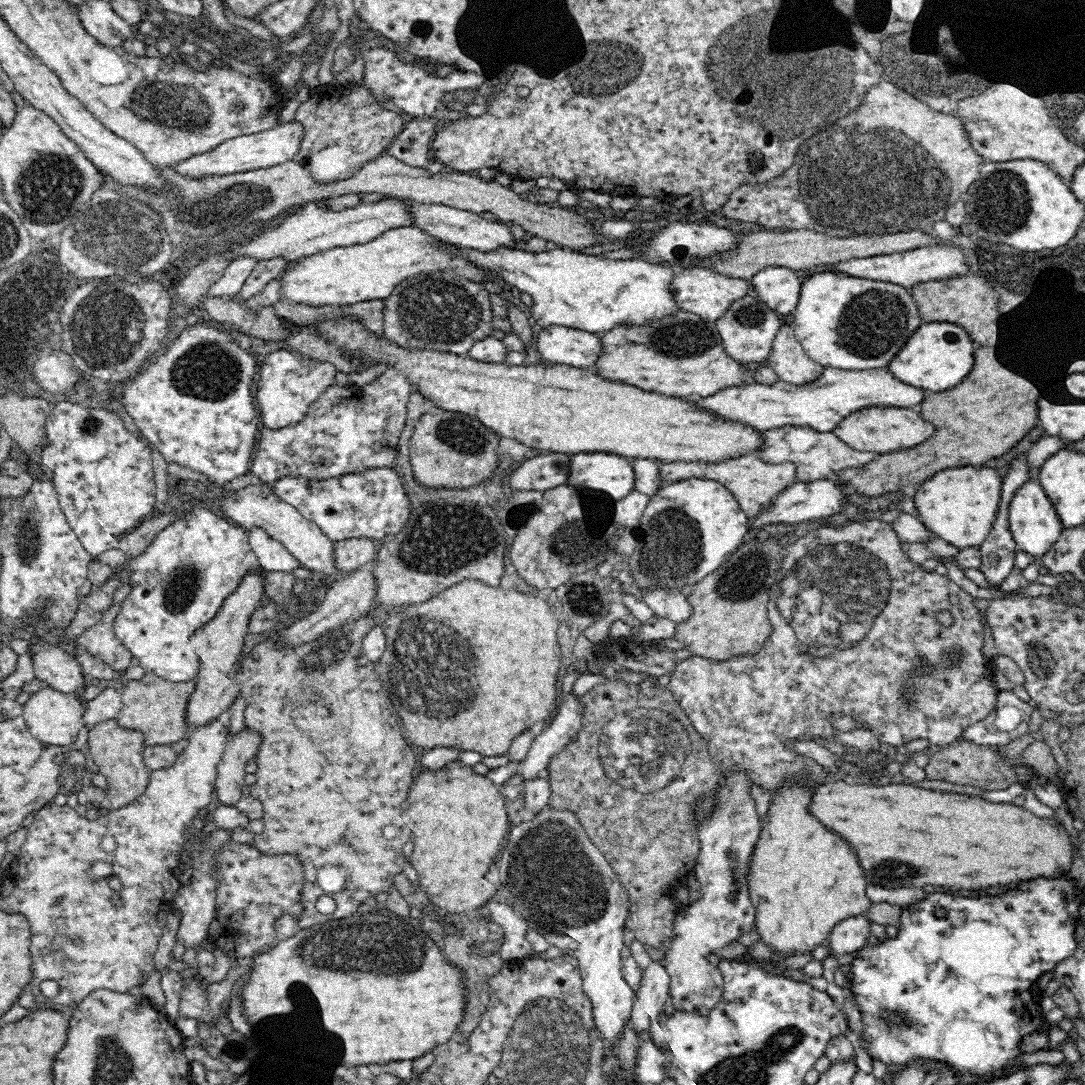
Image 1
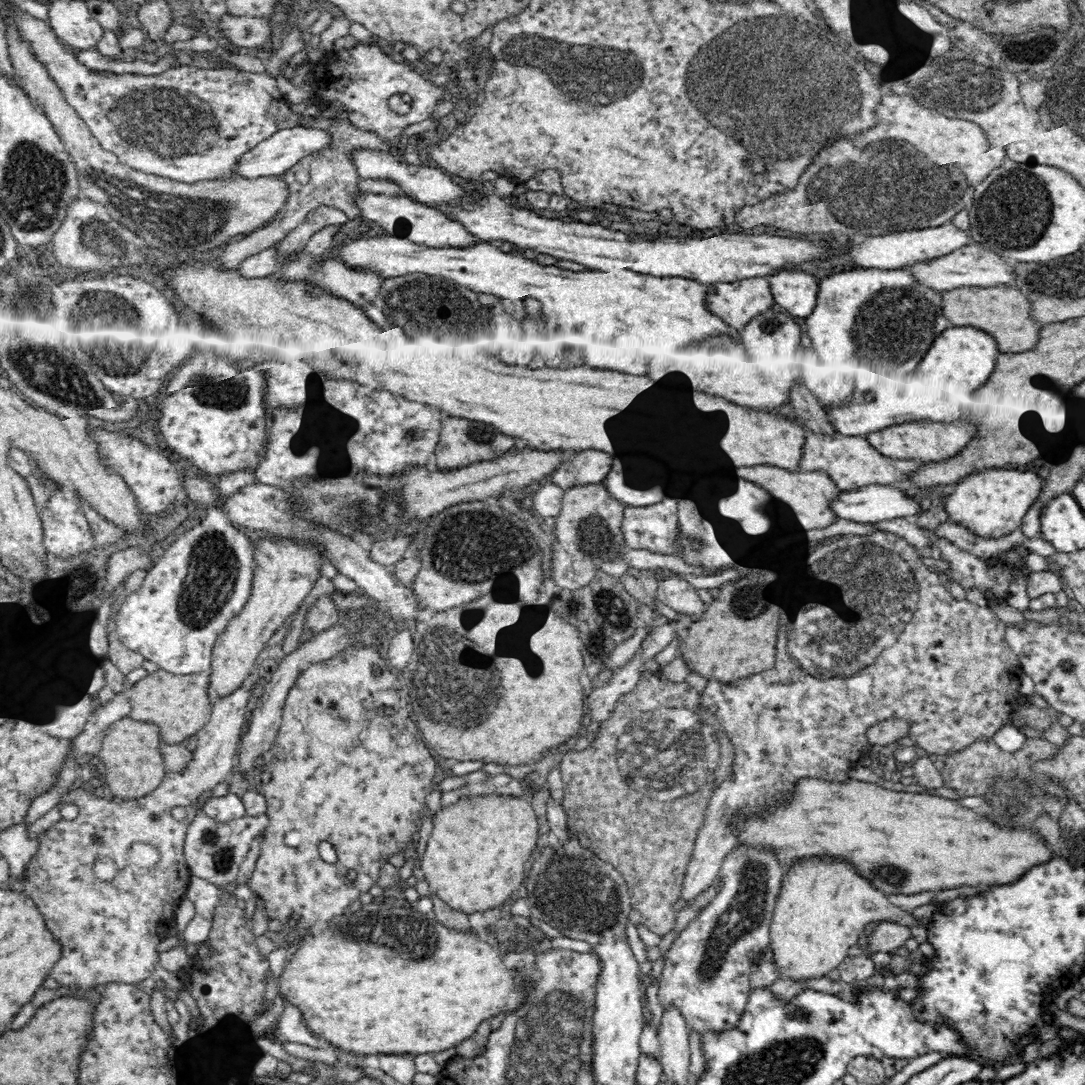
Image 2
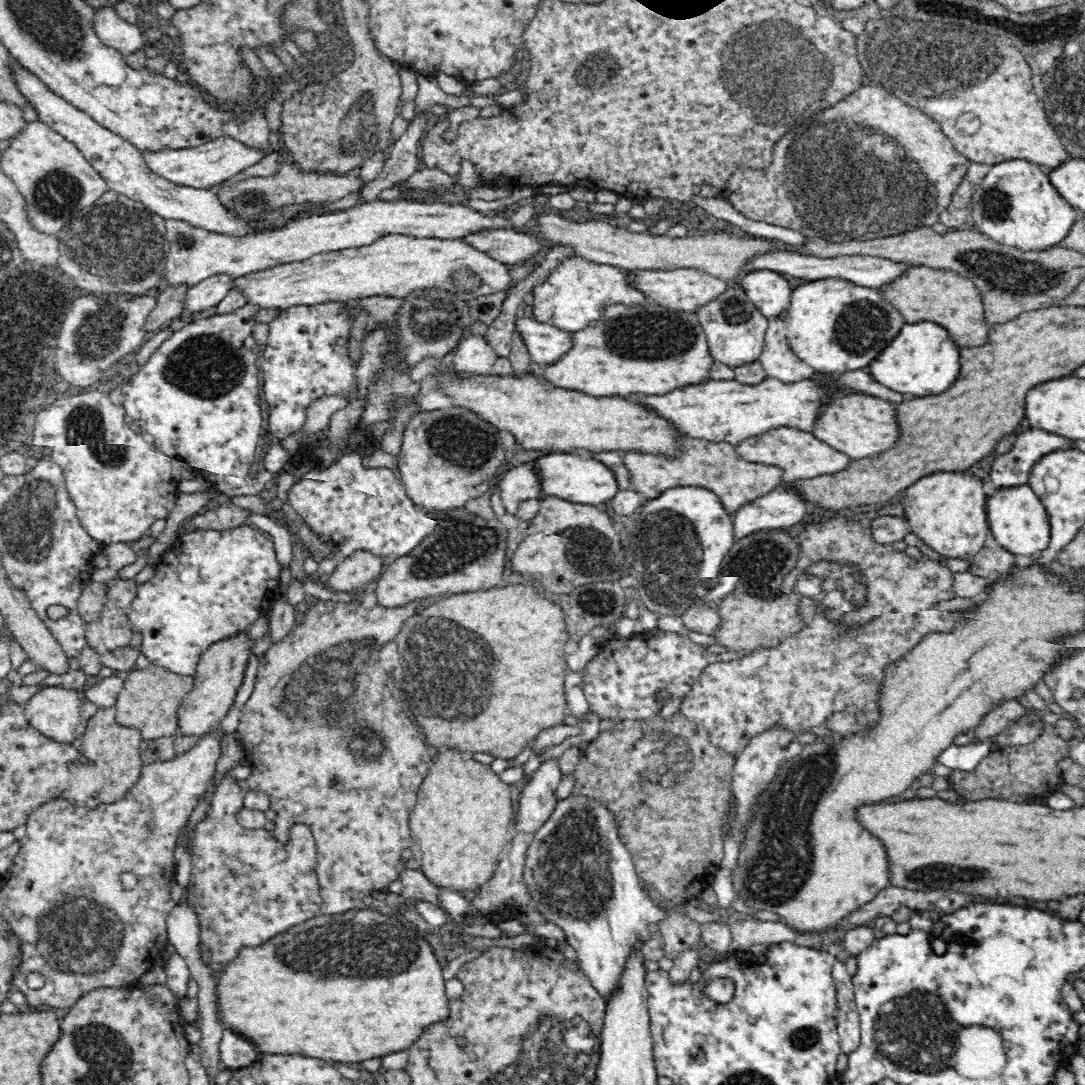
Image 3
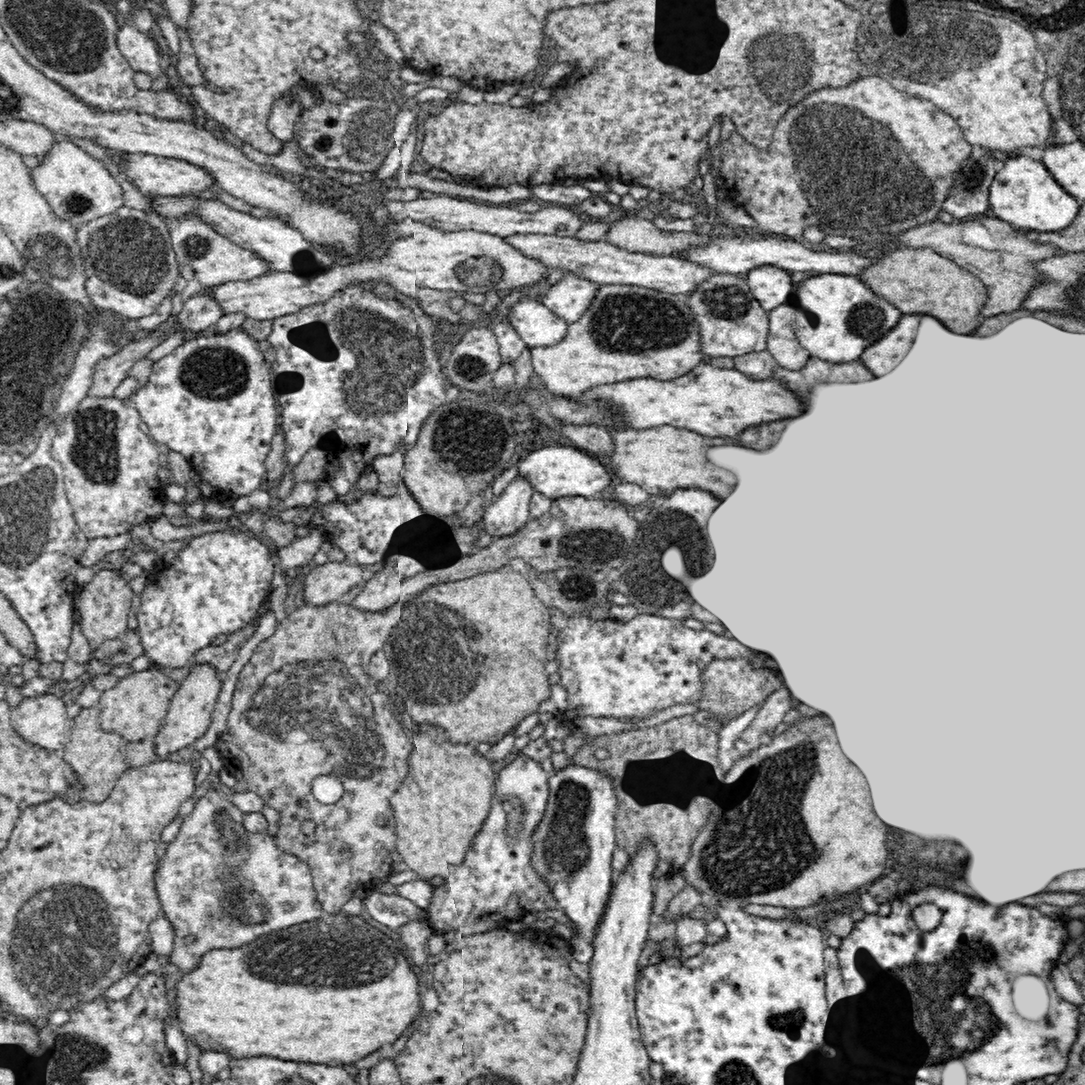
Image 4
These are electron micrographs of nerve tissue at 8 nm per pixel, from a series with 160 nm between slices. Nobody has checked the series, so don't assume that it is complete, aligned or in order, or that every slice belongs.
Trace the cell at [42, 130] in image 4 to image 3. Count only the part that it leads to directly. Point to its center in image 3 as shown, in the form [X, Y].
[1, 121]

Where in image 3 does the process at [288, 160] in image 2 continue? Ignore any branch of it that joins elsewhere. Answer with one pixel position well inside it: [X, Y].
[205, 167]

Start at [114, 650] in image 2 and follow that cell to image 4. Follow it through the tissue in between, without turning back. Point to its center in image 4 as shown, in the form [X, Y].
[105, 605]

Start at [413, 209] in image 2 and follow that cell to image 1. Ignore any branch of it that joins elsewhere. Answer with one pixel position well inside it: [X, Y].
[468, 230]

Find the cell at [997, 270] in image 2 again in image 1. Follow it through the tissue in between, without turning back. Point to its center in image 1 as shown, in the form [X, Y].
[906, 269]

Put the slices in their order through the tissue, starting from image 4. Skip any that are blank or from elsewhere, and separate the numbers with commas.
4, 3, 1, 2

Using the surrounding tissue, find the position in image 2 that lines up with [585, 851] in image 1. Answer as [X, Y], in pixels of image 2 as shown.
[606, 855]

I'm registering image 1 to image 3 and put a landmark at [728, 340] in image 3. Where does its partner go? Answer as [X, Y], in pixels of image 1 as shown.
[732, 336]

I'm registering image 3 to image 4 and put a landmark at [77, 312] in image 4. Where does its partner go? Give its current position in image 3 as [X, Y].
[65, 303]

